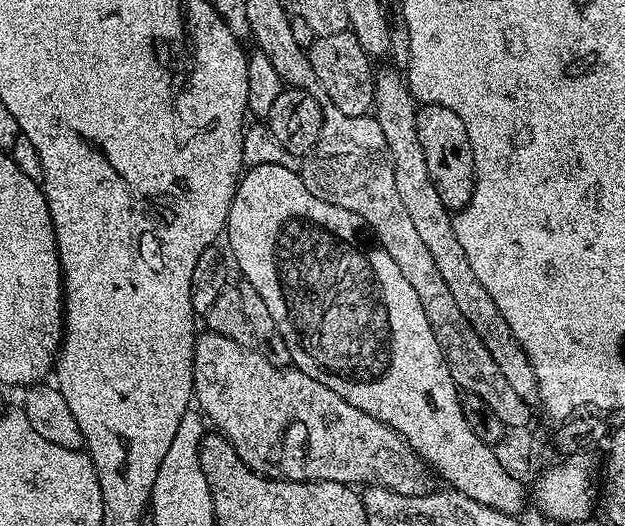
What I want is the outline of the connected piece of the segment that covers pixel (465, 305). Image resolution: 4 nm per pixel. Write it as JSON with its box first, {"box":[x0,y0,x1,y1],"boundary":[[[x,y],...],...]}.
{"box":[372,67,539,404],"boundary":[[[385,67],[382,71],[380,68],[373,80],[372,114],[379,121],[379,129],[383,129],[383,141],[387,141],[399,201],[403,201],[407,217],[411,217],[415,230],[419,232],[419,238],[423,240],[423,245],[427,245],[427,253],[431,253],[435,269],[439,269],[439,277],[443,277],[451,297],[455,297],[459,313],[463,313],[471,329],[475,329],[487,353],[491,353],[495,365],[499,365],[503,377],[507,377],[507,385],[511,385],[511,389],[515,389],[515,393],[519,393],[519,397],[523,397],[526,403],[536,404],[539,396],[535,369],[531,369],[531,361],[511,333],[511,325],[507,325],[499,305],[491,301],[491,293],[483,289],[479,277],[475,277],[475,272],[471,270],[471,261],[467,261],[467,253],[463,253],[463,245],[459,245],[459,237],[455,237],[453,215],[449,208],[443,205],[443,201],[439,201],[439,192],[431,181],[431,173],[427,173],[423,145],[419,145],[418,110],[419,104],[409,91],[406,76],[402,72],[400,75],[393,67]]]}

